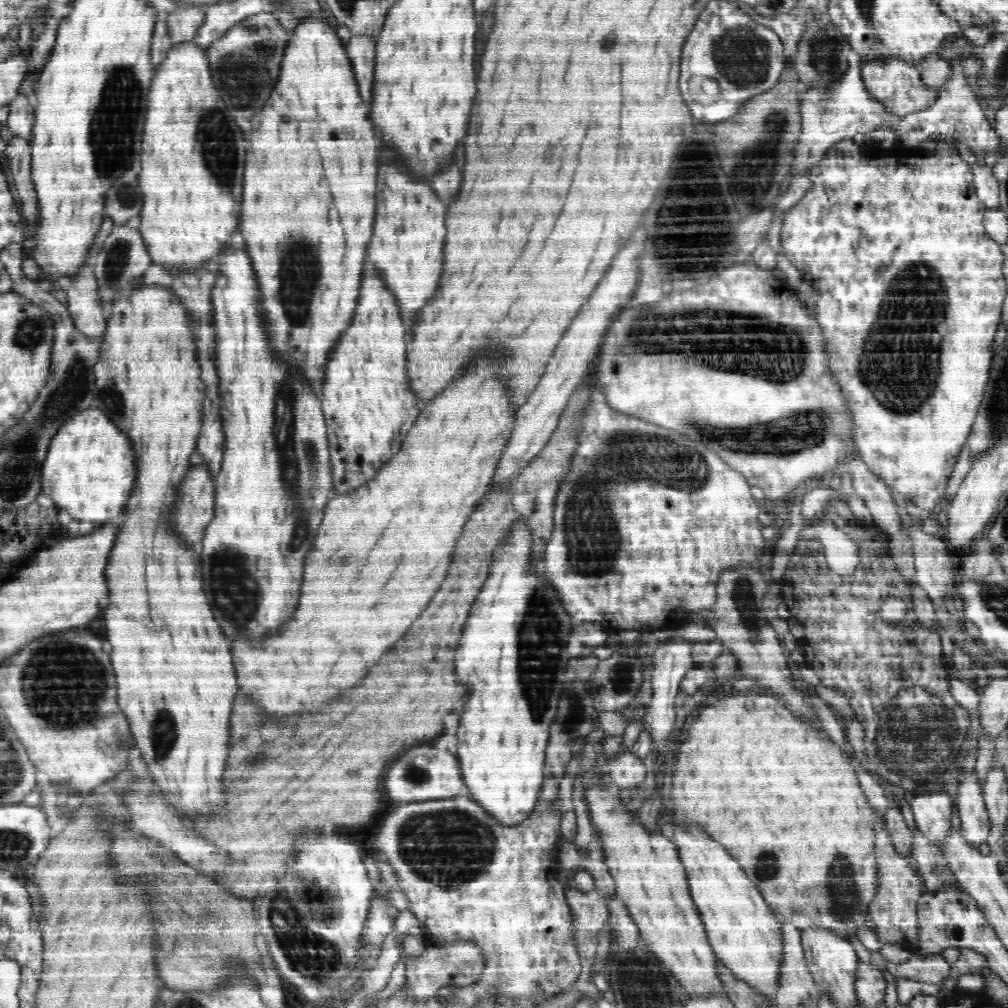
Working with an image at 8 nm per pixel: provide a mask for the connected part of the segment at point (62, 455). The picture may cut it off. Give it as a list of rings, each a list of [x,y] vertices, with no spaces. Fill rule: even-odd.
[[[100,409],[76,413],[62,424],[51,440],[42,466],[43,494],[50,497],[55,510],[67,510],[72,520],[102,523],[117,521],[123,515],[135,482],[134,450],[126,435]]]

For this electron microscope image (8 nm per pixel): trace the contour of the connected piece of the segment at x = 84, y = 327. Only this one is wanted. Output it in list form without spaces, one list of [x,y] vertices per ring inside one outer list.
[[[86,264],[86,272],[74,280],[66,290],[66,308],[74,327],[87,338],[98,338],[106,330],[106,318],[98,308],[97,284],[92,264]]]

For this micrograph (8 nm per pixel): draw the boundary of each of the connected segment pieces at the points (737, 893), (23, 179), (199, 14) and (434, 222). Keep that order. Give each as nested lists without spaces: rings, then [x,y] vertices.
[[[666,822],[661,834],[676,846],[681,863],[685,865],[689,891],[705,922],[705,931],[717,958],[750,987],[773,996],[780,986],[784,939],[781,922],[765,897],[726,848],[714,844],[715,841],[700,832],[698,827],[676,827],[676,823]]]
[[[13,141],[3,154],[9,160],[15,186],[20,200],[21,216],[28,220],[28,226],[34,228],[34,212],[38,212],[38,197],[35,194],[31,173],[31,147],[27,143]]]
[[[180,6],[167,15],[166,27],[174,44],[192,42],[198,28],[202,26],[205,9],[194,6]]]
[[[380,152],[380,168],[376,196],[378,212],[373,226],[374,234],[370,237],[367,259],[374,264],[375,272],[391,294],[398,298],[404,318],[416,318],[416,312],[428,304],[428,298],[438,288],[442,274],[442,248],[446,240],[446,204],[432,192],[426,183],[410,180],[407,172],[394,172],[390,168],[393,158]]]

